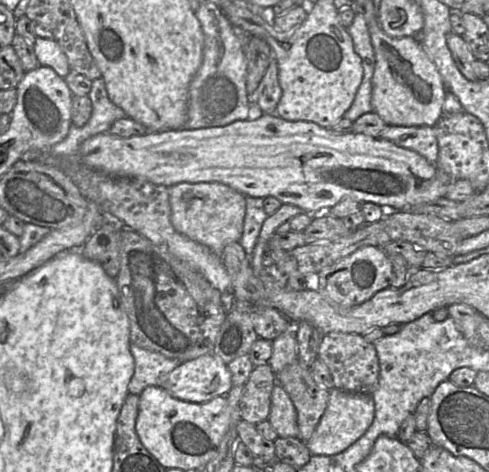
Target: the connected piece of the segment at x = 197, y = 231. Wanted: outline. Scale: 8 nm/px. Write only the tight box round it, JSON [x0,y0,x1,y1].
[169,182,246,255]

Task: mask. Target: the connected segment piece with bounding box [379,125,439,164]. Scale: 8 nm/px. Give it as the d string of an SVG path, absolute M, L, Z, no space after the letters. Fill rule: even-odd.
M389 126L380 133L380 139L391 141L395 145L417 152L430 163L436 164L439 148L435 127L429 126Z

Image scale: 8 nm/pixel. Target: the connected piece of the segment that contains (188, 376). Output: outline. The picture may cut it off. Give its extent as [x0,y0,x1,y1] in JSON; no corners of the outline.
[161,353,232,403]

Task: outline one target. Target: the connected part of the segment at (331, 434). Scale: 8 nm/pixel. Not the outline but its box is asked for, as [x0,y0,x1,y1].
[306,389,374,455]

